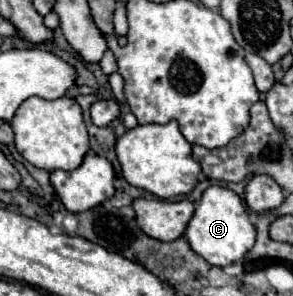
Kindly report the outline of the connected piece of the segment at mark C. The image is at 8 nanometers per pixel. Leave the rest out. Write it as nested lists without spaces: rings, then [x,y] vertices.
[[[209,186],[197,202],[195,214],[189,220],[183,236],[187,238],[191,248],[209,264],[223,268],[247,254],[247,250],[255,242],[255,226],[249,222],[249,214],[235,192],[221,186]]]

